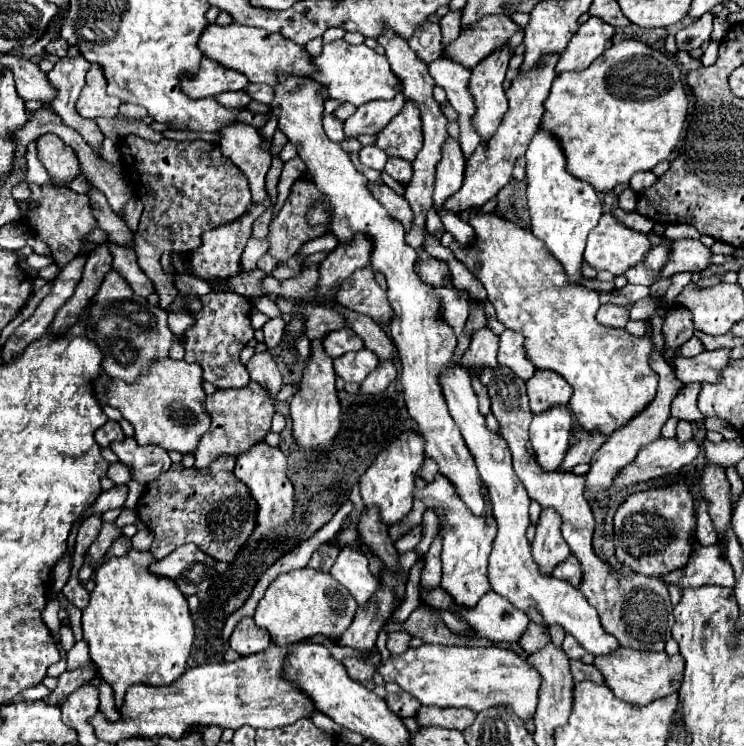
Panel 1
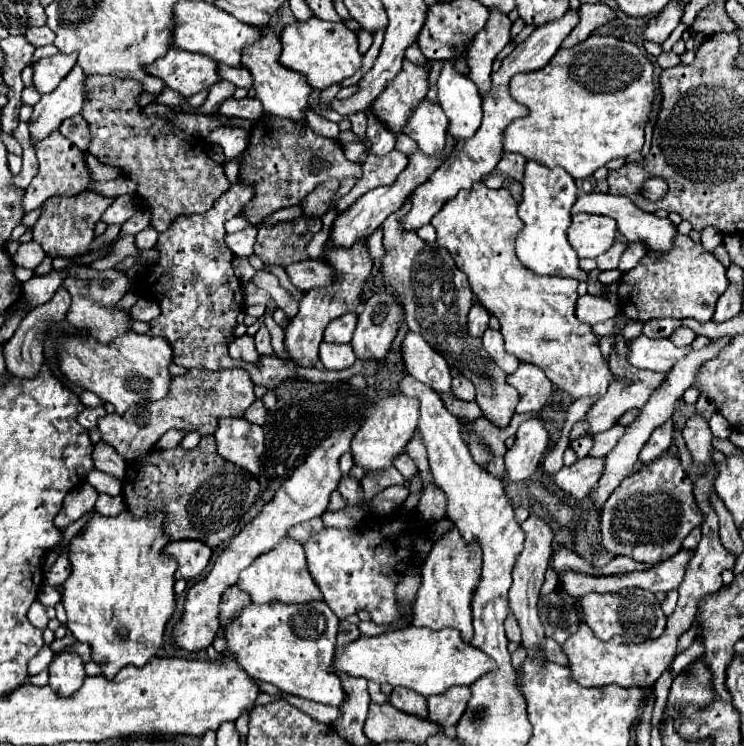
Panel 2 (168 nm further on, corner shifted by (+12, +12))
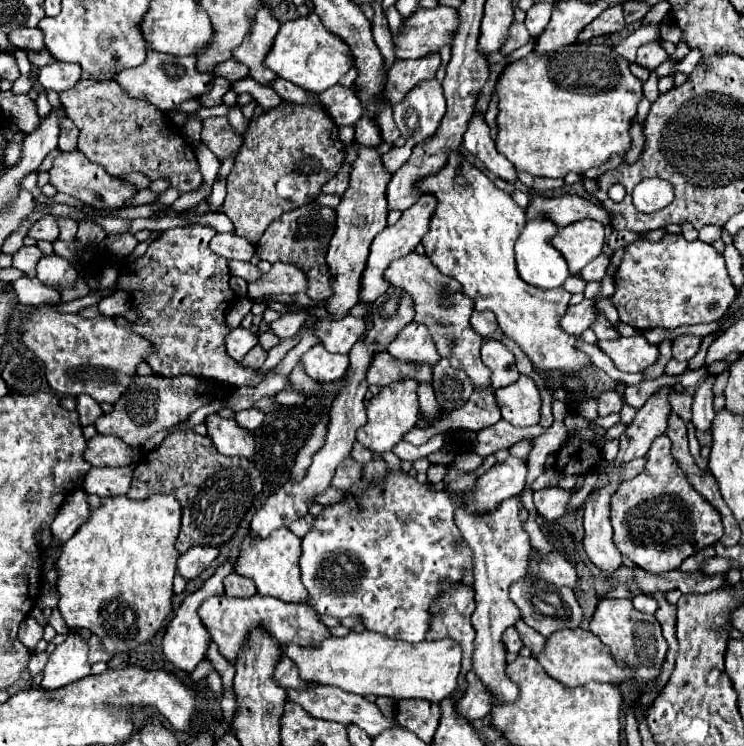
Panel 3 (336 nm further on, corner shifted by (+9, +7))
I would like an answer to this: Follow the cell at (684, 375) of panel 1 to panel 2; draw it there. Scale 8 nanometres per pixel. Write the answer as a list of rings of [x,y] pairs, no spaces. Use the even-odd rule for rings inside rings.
[[[640,334],[638,338],[634,338],[630,342],[628,362],[632,366],[636,366],[636,368],[644,368],[644,370],[654,370],[654,372],[668,374],[674,368],[674,364],[680,358],[688,356],[690,352],[692,352],[692,346],[678,348],[668,338],[650,340],[648,336]]]

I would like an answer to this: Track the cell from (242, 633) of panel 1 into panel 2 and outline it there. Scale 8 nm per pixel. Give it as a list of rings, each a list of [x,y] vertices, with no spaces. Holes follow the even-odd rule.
[[[232,586],[224,592],[220,602],[220,626],[226,626],[238,612],[248,608],[252,602],[248,600],[248,594],[240,592],[238,586]]]

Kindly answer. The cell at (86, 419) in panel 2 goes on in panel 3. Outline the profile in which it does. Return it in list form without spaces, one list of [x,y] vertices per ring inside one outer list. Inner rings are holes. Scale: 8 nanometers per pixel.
[[[79,395],[77,397],[77,409],[75,411],[79,413],[79,421],[81,421],[83,427],[91,425],[99,415],[103,415],[99,403],[95,399],[87,397],[87,395]]]

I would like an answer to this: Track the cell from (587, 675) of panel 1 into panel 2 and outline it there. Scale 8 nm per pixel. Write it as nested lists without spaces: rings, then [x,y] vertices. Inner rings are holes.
[[[544,638],[544,644],[540,644],[540,648],[544,648],[546,660],[556,662],[556,664],[562,664],[562,666],[568,664],[568,656],[566,656],[564,650],[560,648],[560,644],[556,644],[552,638]]]

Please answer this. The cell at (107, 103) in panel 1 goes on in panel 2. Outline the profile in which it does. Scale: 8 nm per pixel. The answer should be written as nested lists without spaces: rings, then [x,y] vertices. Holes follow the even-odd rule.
[[[74,66],[70,74],[60,82],[60,86],[48,96],[42,96],[40,102],[34,106],[30,120],[30,140],[36,142],[48,136],[60,126],[64,118],[80,112],[86,102],[86,74],[80,66]]]

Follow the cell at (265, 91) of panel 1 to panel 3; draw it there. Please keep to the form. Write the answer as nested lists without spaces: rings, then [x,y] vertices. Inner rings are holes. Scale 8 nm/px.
[[[229,59],[229,61],[225,61],[225,63],[219,63],[217,67],[215,67],[215,71],[213,71],[217,77],[225,77],[227,81],[239,81],[239,79],[243,79],[243,77],[247,77],[249,73],[247,73],[247,67],[243,65],[243,63],[239,63],[239,61],[235,61],[235,59]]]

